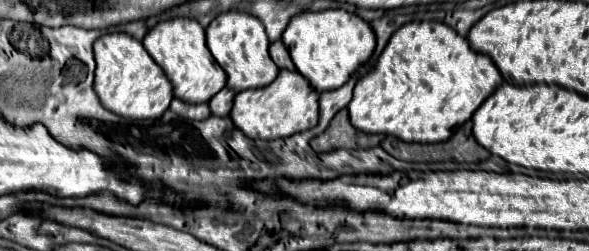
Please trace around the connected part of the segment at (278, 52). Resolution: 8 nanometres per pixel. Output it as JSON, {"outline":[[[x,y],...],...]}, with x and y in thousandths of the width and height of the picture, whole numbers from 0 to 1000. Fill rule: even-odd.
{"outline":[[[477,159],[463,167],[463,175],[457,183],[457,207],[460,207],[463,247],[467,247],[474,271],[501,279],[501,263],[497,263],[497,247],[494,247],[494,231],[491,231],[491,207],[487,207],[487,191],[484,191],[484,175],[480,175]]]}

